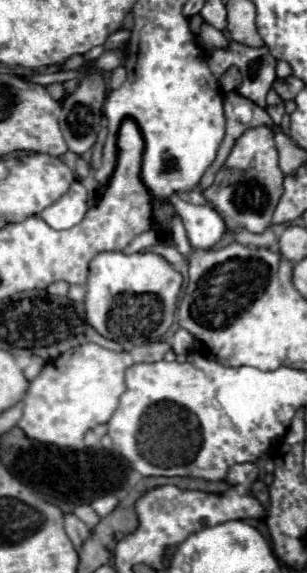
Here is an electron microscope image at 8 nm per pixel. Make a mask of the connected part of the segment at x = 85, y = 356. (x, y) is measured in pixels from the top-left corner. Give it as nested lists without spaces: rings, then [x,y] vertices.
[[[90,342],[64,352],[56,360],[48,362],[38,378],[30,382],[30,390],[24,398],[24,414],[18,426],[26,432],[26,436],[40,442],[64,448],[84,448],[84,434],[90,428],[108,422],[118,408],[120,396],[126,390],[126,368],[140,362],[162,360],[168,350],[170,346],[166,342],[152,342],[122,352]]]

